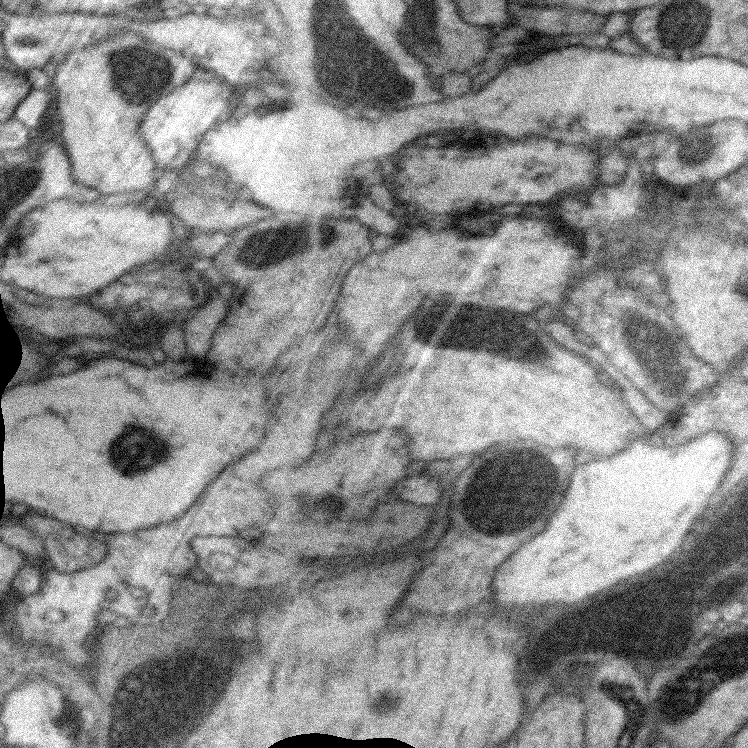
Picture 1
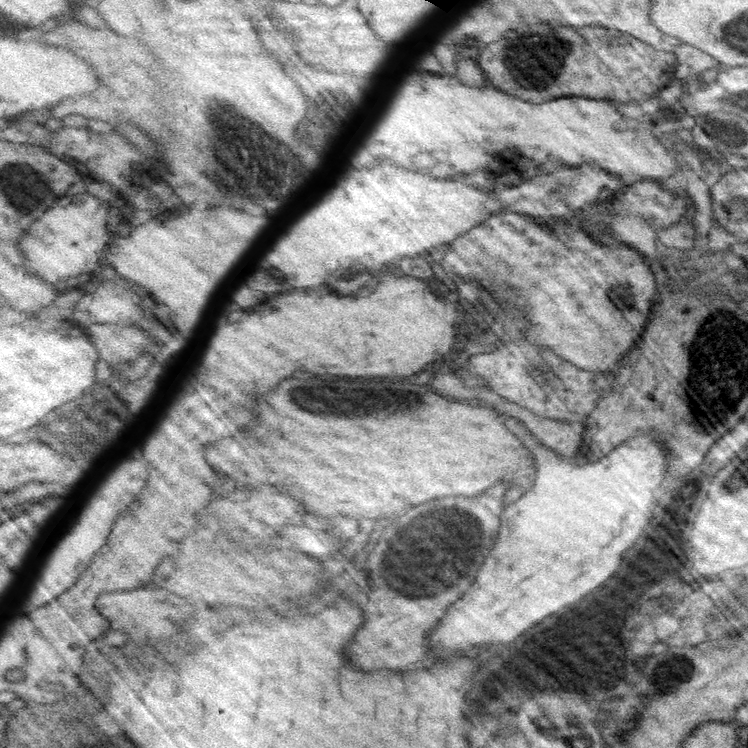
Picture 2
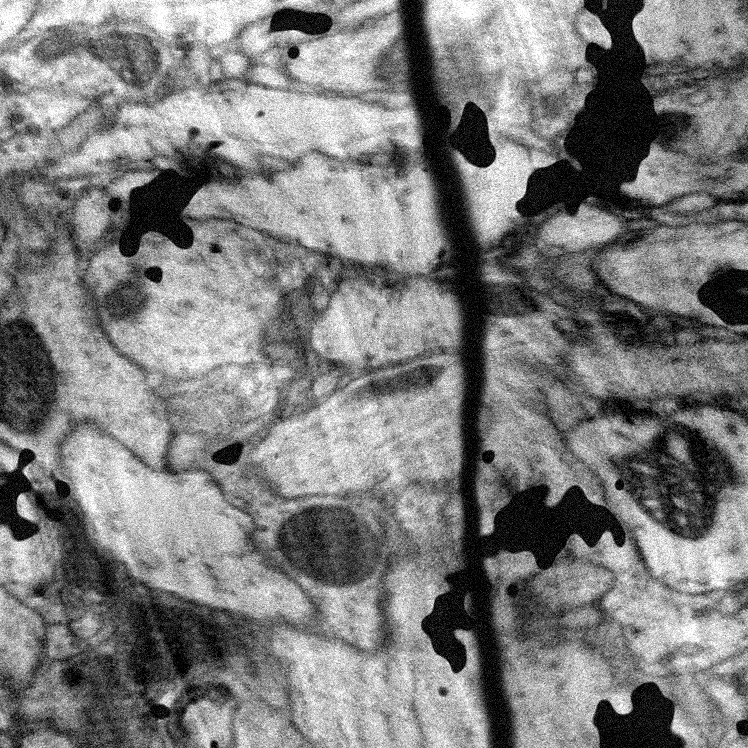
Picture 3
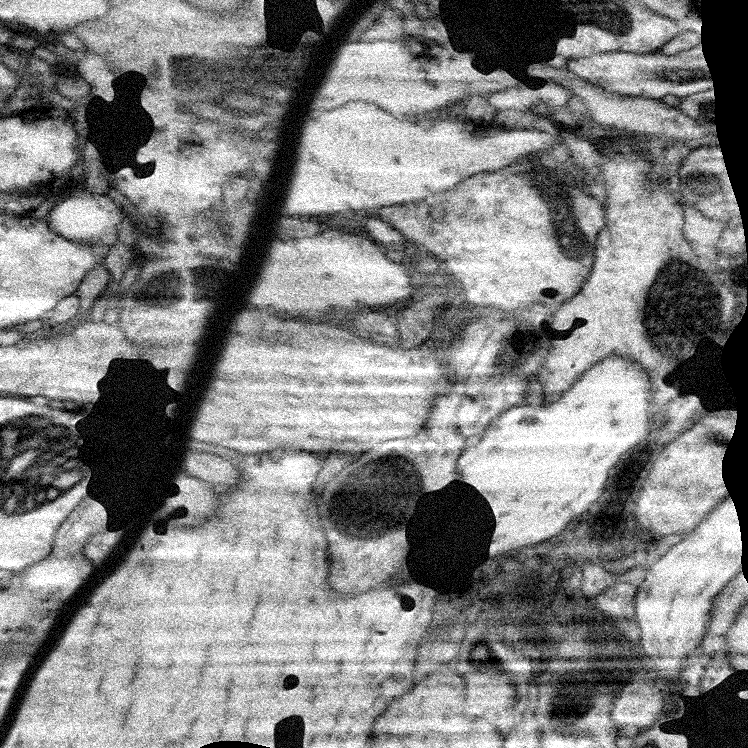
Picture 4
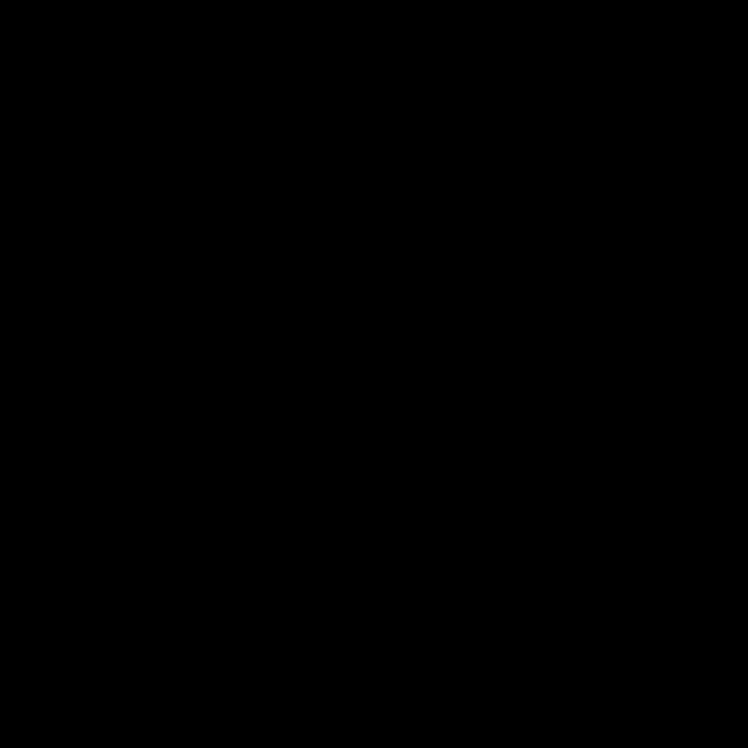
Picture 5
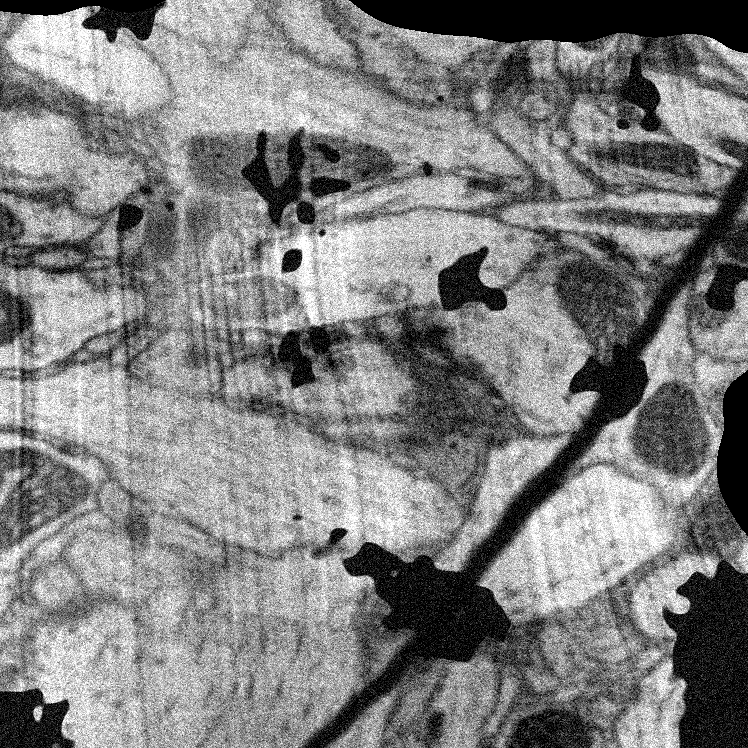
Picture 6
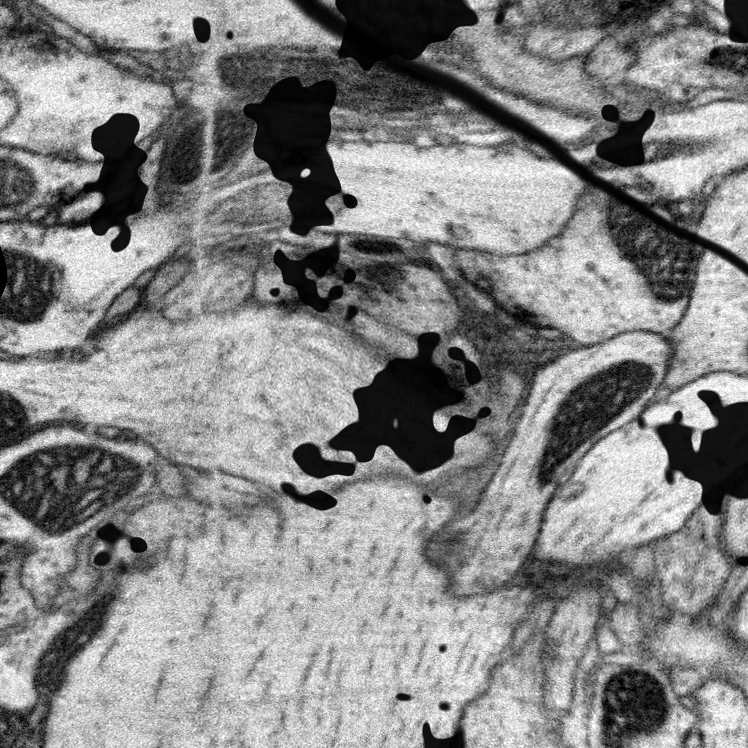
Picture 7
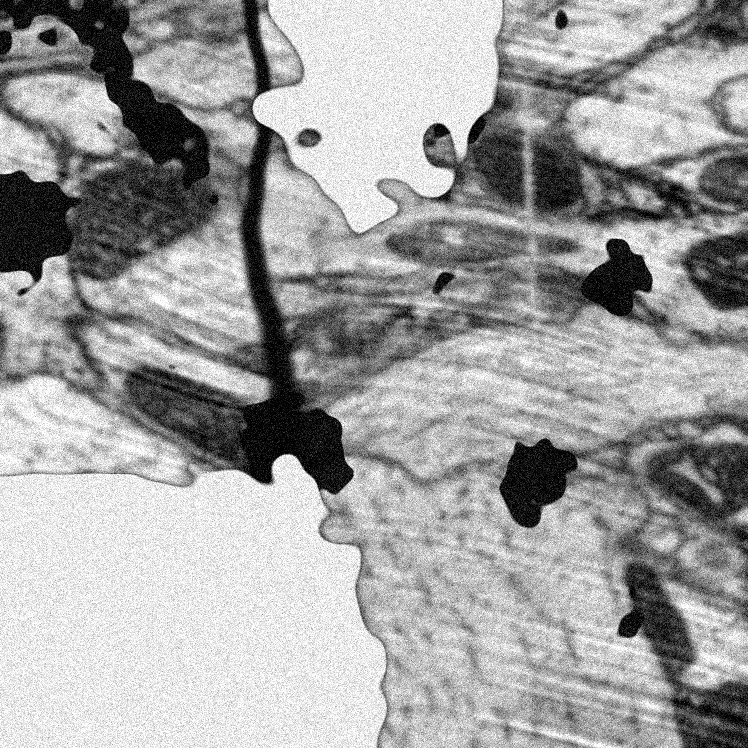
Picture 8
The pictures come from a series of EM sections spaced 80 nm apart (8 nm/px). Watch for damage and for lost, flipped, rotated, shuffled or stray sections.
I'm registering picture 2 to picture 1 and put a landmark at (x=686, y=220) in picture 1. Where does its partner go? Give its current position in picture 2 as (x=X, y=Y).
(x=555, y=249)

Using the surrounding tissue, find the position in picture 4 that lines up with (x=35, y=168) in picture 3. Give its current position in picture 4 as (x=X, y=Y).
(x=639, y=129)

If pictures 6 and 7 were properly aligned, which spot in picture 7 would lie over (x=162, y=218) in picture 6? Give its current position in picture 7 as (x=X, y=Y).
(x=185, y=139)

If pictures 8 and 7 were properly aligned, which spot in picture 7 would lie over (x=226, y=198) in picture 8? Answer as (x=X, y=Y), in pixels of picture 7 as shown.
(x=582, y=196)

